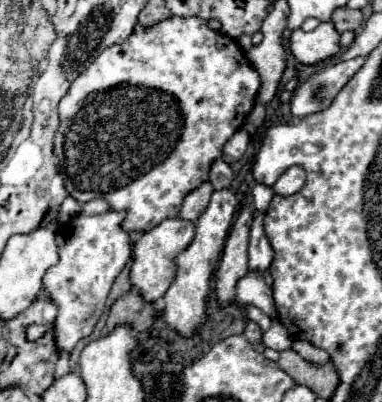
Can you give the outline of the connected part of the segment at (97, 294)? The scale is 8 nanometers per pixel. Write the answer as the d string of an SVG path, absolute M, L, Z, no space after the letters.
M108 210L106 214L98 216L78 214L74 220L60 226L60 230L56 232L60 260L58 264L46 270L42 284L50 300L58 308L54 320L54 334L58 348L66 354L72 352L78 340L86 338L94 330L94 324L102 316L106 296L112 288L114 278L122 272L122 268L132 256L128 234L120 228L120 222L122 212L114 210Z

